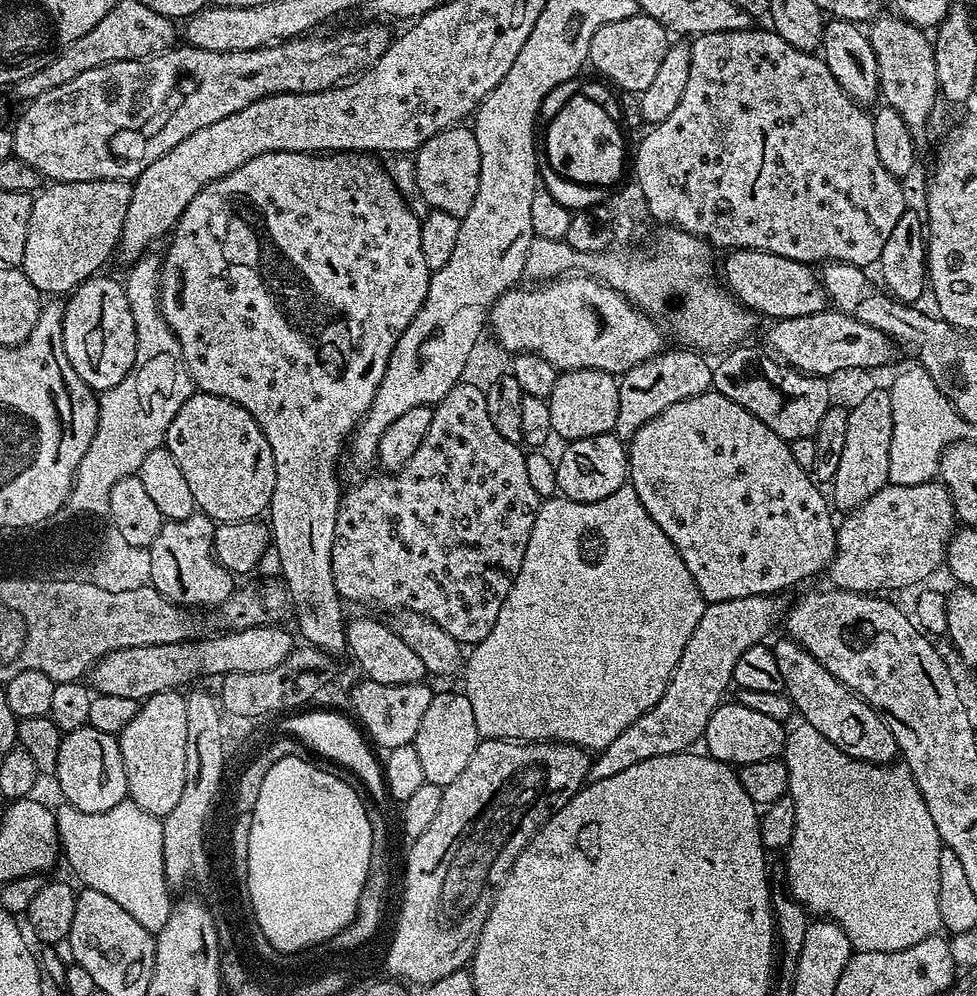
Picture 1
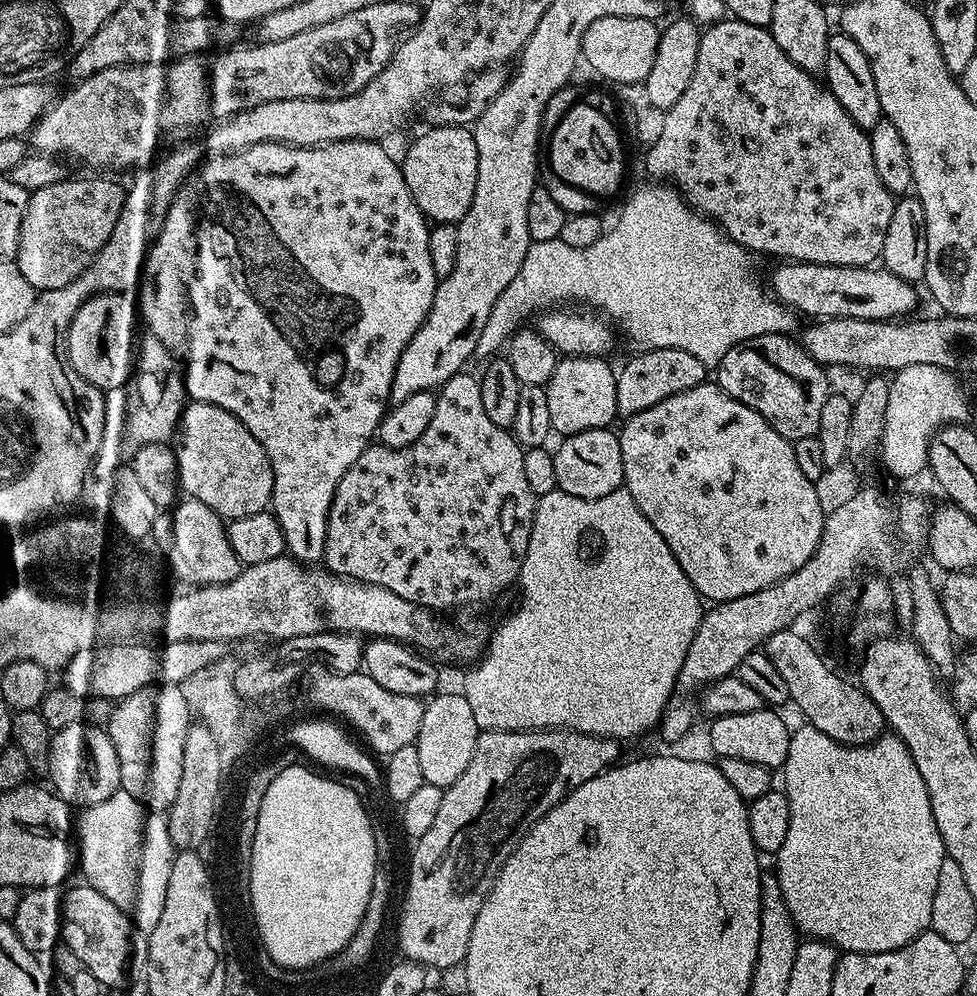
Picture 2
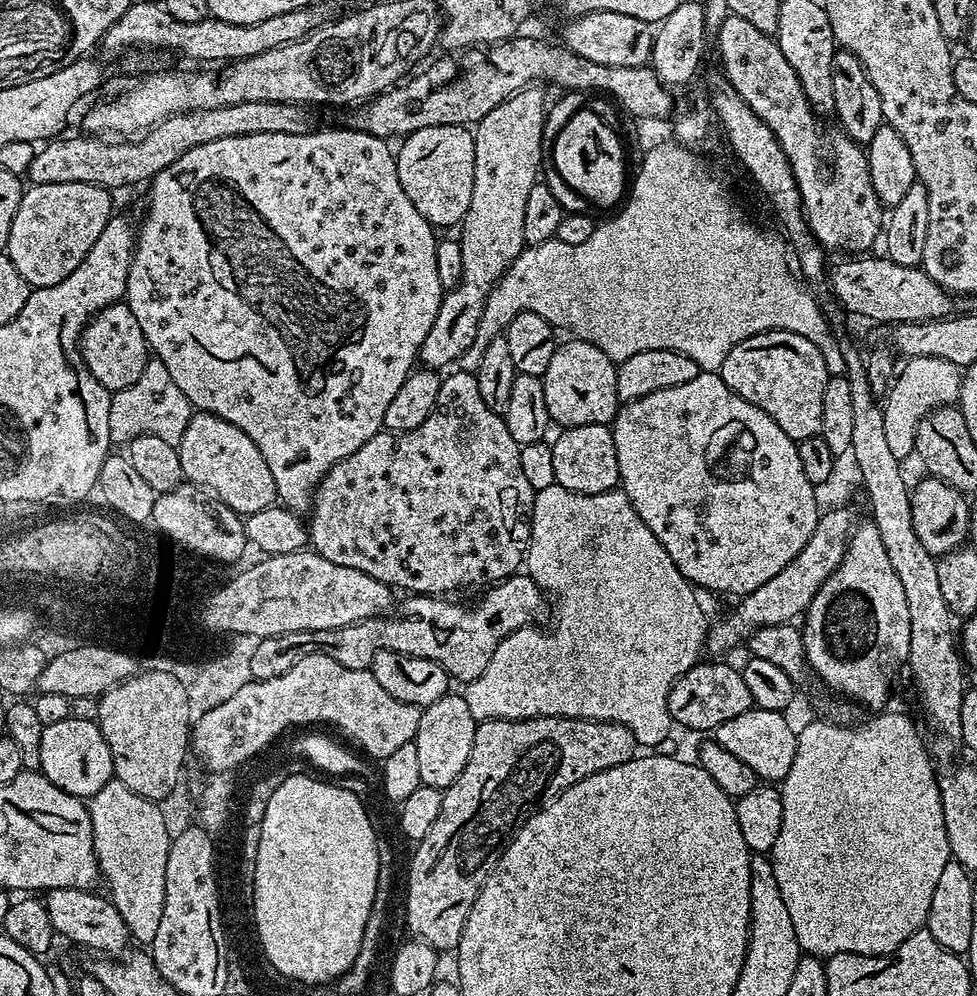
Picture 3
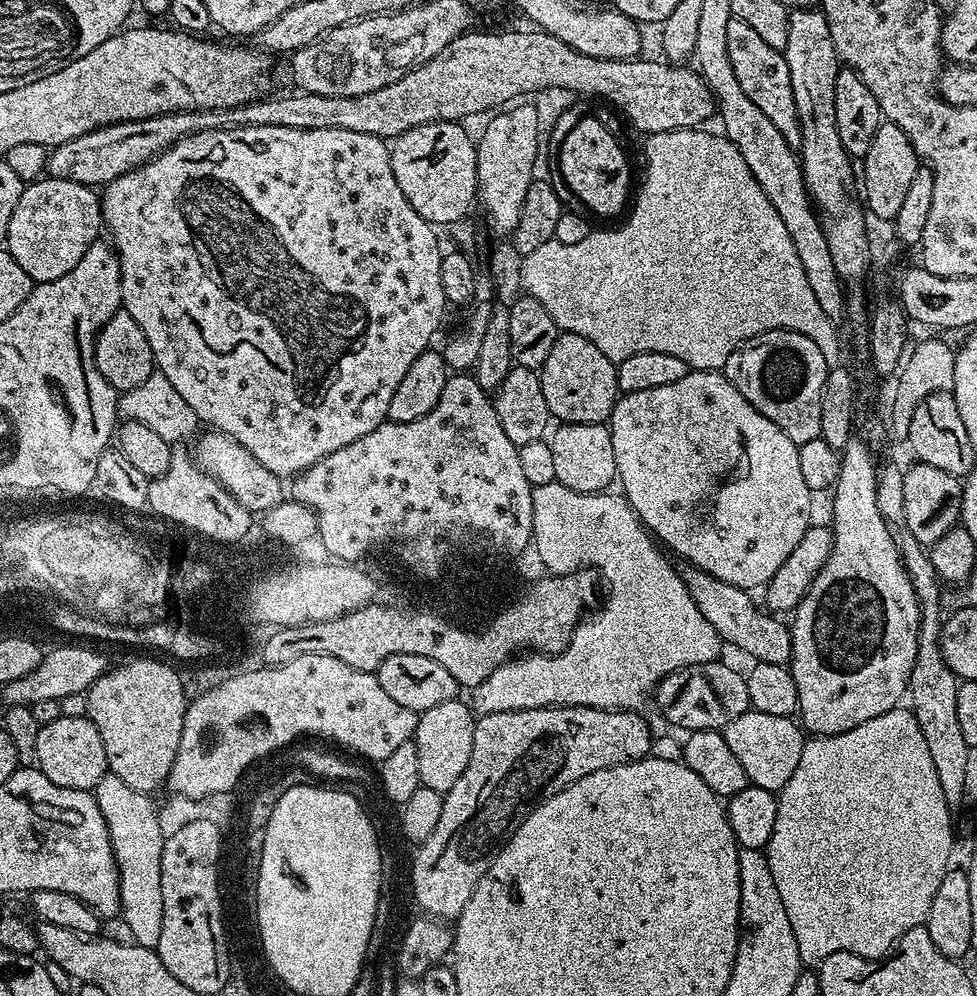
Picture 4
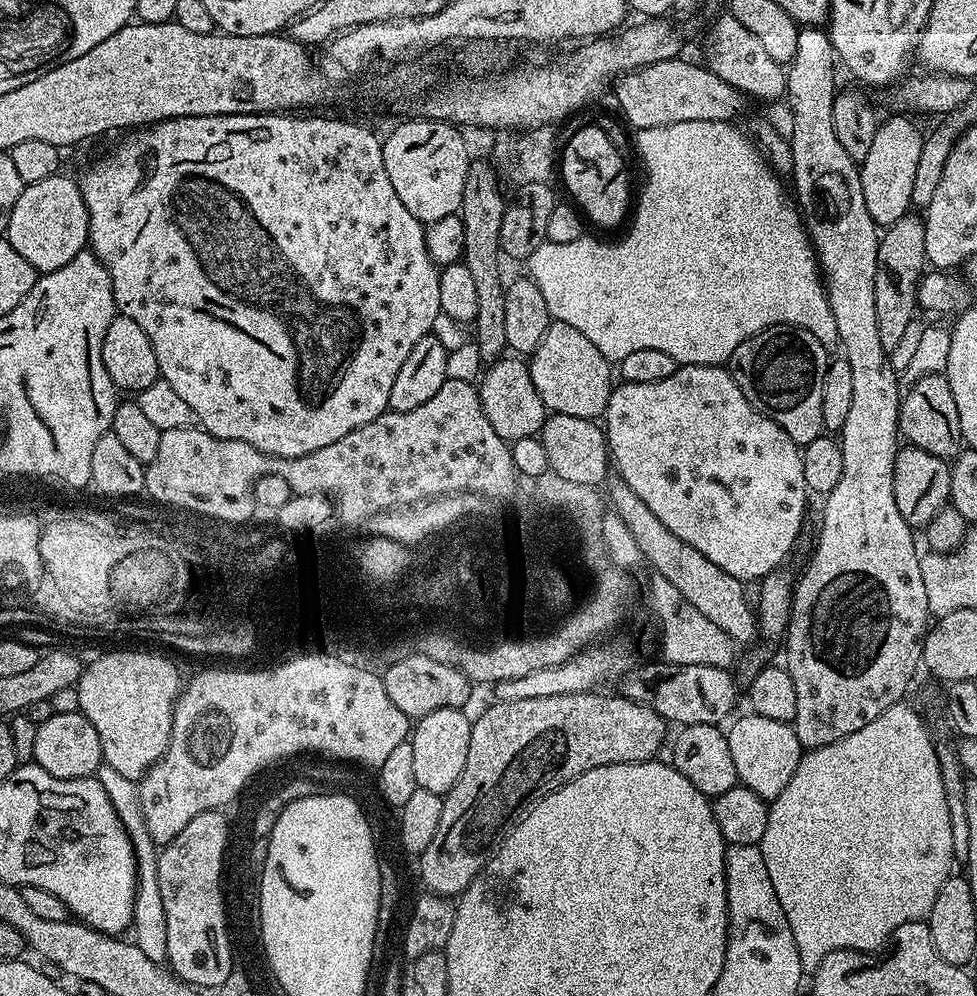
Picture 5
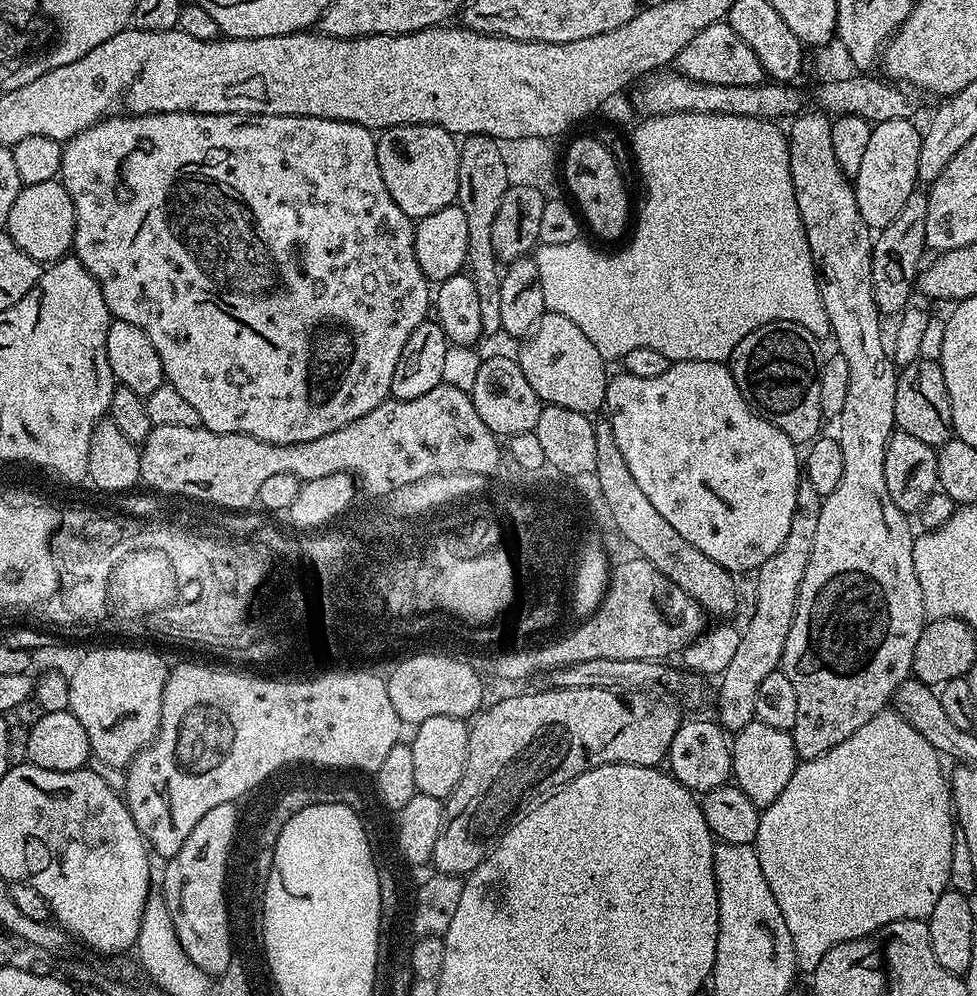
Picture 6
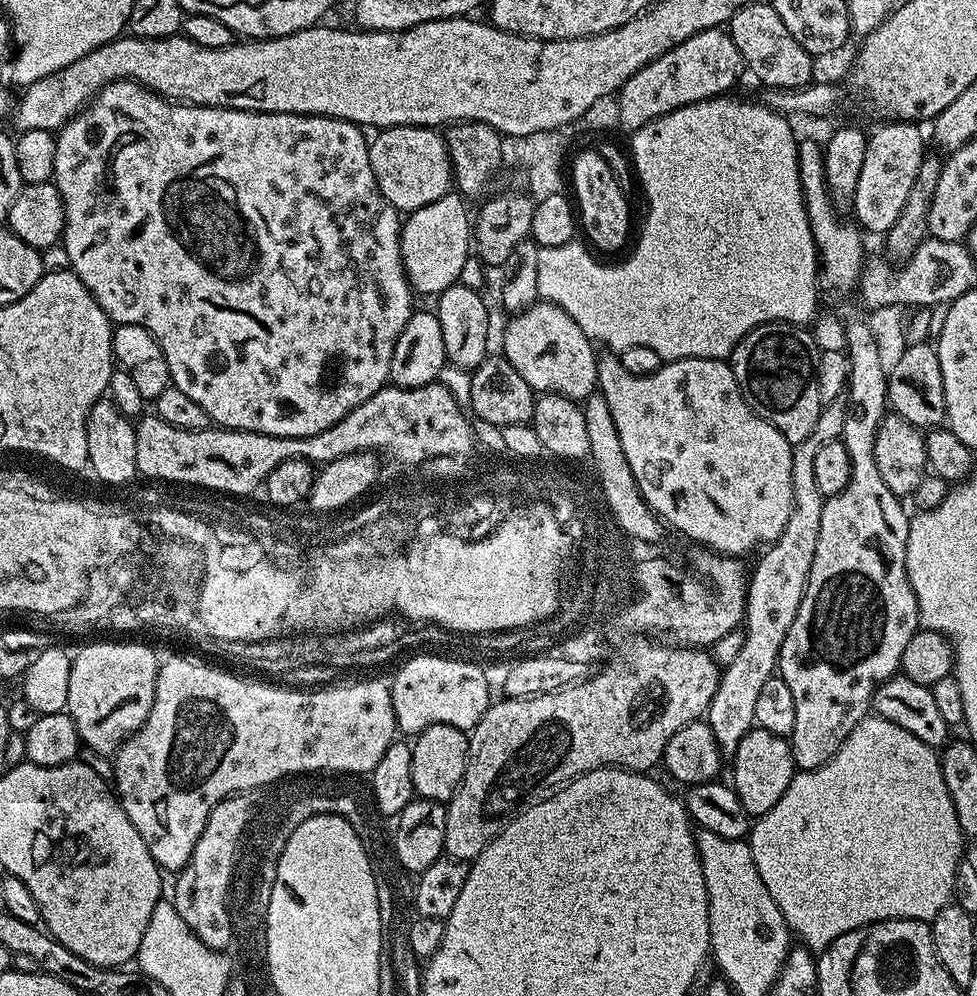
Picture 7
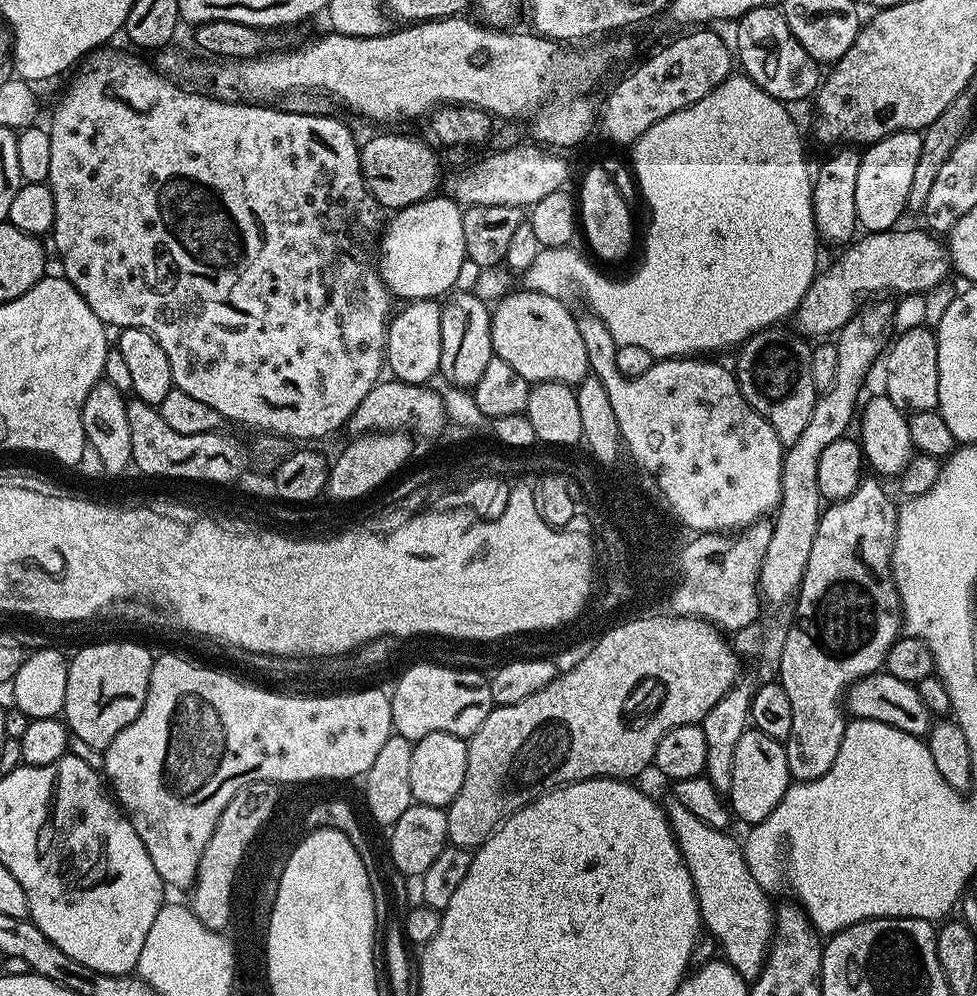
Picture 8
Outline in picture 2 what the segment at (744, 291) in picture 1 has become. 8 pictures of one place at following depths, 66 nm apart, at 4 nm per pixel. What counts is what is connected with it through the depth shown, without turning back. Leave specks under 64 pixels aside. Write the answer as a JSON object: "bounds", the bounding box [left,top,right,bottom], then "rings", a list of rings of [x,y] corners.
{"bounds":[771,262,917,320],"rings":[[[780,262],[772,272],[771,295],[781,304],[805,312],[808,318],[835,318],[849,316],[859,320],[887,320],[908,318],[916,308],[917,285],[911,280],[898,278],[898,274],[883,266],[843,268],[829,264]]]}

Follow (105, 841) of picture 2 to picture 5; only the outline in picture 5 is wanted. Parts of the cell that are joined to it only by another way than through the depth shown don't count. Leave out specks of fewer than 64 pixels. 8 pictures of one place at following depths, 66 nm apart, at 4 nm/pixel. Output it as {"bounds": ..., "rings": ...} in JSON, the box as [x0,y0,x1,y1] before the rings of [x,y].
{"bounds":[96,763,166,962],"rings":[[[101,763],[96,769],[96,779],[102,782],[102,790],[106,790],[110,802],[114,802],[114,810],[118,810],[118,818],[122,818],[122,826],[132,837],[132,847],[136,850],[136,901],[132,915],[131,935],[135,944],[146,954],[146,958],[160,962],[166,956],[166,926],[164,925],[164,911],[162,910],[162,890],[158,890],[156,877],[156,858],[158,845],[152,841],[146,830],[144,815],[140,809],[140,790],[137,781],[118,774],[114,766]]]}

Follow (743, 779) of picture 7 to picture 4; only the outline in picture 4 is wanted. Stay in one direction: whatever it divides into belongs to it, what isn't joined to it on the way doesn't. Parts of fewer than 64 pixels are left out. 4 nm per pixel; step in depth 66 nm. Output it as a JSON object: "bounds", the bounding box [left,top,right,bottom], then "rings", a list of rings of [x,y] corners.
{"bounds":[722,710,806,794],"rings":[[[749,710],[738,714],[738,718],[734,718],[734,722],[730,722],[722,731],[726,746],[730,746],[742,770],[746,770],[749,785],[779,794],[786,782],[790,782],[794,770],[798,770],[806,733],[792,716],[762,714]]]}

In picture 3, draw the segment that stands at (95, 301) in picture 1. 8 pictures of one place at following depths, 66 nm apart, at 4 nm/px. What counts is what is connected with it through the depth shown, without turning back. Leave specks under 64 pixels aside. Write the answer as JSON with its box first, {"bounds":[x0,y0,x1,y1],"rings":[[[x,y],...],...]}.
{"bounds":[78,302,150,393],"rings":[[[121,302],[106,306],[84,325],[84,331],[78,337],[78,356],[88,372],[94,374],[96,381],[109,392],[114,393],[126,386],[134,386],[134,382],[142,378],[142,370],[146,370],[150,359],[150,349],[142,334],[142,326],[138,326],[138,318],[134,318],[127,303]]]}

